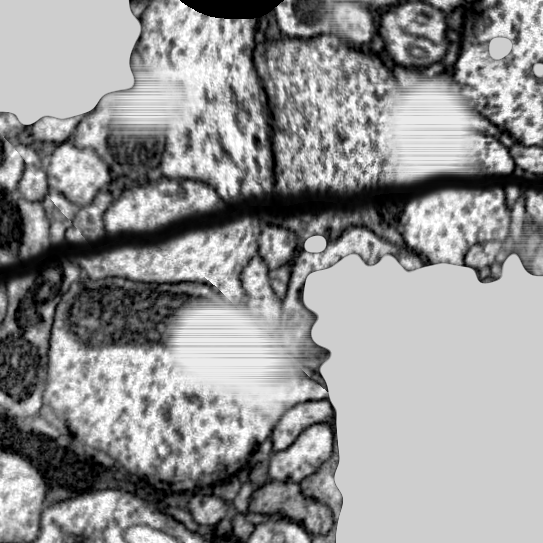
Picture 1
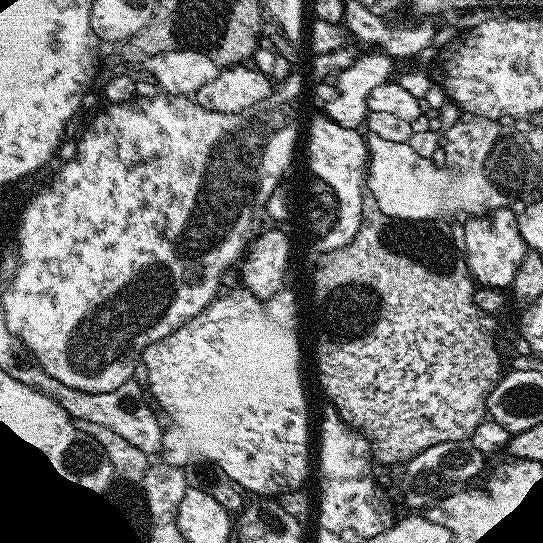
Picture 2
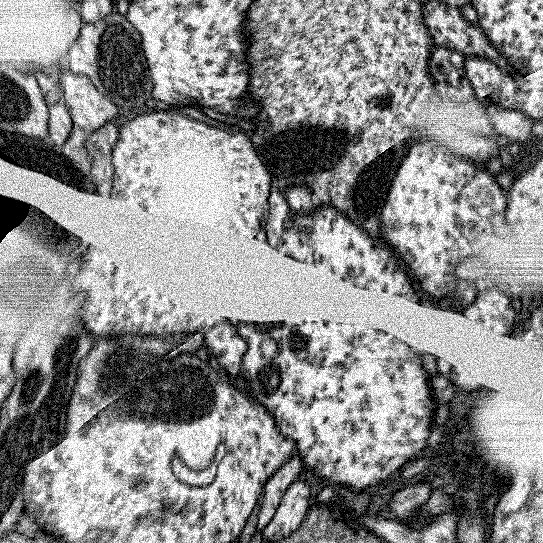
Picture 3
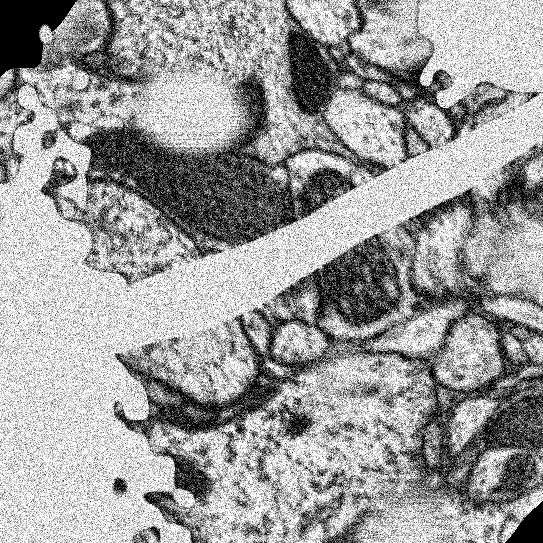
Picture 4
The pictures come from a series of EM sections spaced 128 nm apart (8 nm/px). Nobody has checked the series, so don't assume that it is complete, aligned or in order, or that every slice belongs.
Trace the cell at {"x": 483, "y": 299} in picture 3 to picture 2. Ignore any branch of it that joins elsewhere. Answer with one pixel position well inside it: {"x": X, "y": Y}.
{"x": 389, "y": 98}

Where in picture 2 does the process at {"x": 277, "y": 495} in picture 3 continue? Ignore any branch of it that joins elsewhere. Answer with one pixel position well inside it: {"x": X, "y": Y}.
{"x": 235, "y": 89}

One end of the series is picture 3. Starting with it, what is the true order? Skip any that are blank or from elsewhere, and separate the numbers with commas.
3, 1, 2, 4

